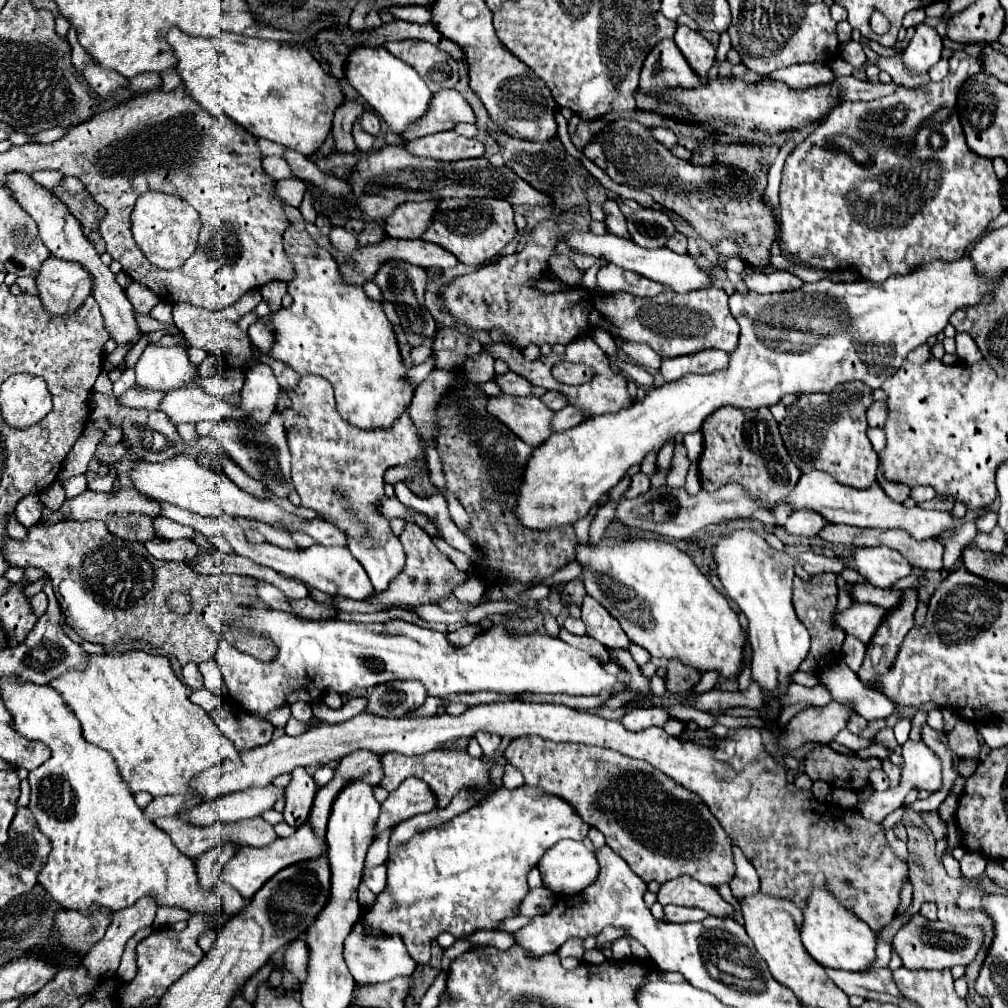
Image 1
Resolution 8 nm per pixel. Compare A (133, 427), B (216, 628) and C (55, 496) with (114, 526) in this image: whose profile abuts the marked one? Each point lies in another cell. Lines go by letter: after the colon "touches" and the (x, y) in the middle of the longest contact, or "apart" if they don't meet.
A: apart
B: touches (119, 537)
C: apart

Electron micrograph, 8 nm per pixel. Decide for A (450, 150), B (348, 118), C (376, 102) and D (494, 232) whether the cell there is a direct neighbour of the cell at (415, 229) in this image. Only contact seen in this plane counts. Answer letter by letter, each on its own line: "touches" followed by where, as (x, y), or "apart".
A: apart
B: apart
C: apart
D: touches (432, 219)

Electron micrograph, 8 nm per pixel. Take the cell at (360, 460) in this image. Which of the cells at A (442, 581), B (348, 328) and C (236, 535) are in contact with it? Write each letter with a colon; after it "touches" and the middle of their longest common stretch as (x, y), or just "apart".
A: touches (401, 569)
B: touches (342, 416)
C: touches (361, 566)

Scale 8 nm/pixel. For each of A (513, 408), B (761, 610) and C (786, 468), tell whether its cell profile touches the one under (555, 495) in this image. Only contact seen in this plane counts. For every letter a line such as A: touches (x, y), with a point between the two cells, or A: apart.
A: touches (545, 440)
B: apart
C: touches (735, 408)

